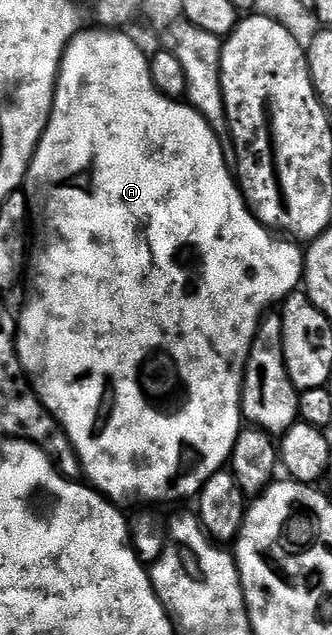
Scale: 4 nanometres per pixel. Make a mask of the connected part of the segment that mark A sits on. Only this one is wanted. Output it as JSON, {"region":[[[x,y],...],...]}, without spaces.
{"region":[[[96,27],[90,32],[78,32],[65,48],[51,118],[25,176],[23,191],[28,200],[32,232],[27,259],[30,300],[17,320],[17,357],[35,394],[69,435],[81,459],[84,479],[102,496],[114,502],[185,500],[188,496],[196,497],[203,485],[230,463],[235,438],[239,438],[243,427],[241,387],[253,339],[267,310],[280,305],[290,292],[298,291],[305,274],[305,254],[300,247],[296,248],[296,243],[278,238],[254,216],[245,203],[231,165],[223,158],[223,146],[219,146],[215,130],[211,130],[192,104],[165,96],[157,89],[151,78],[147,52],[125,30]]]}

